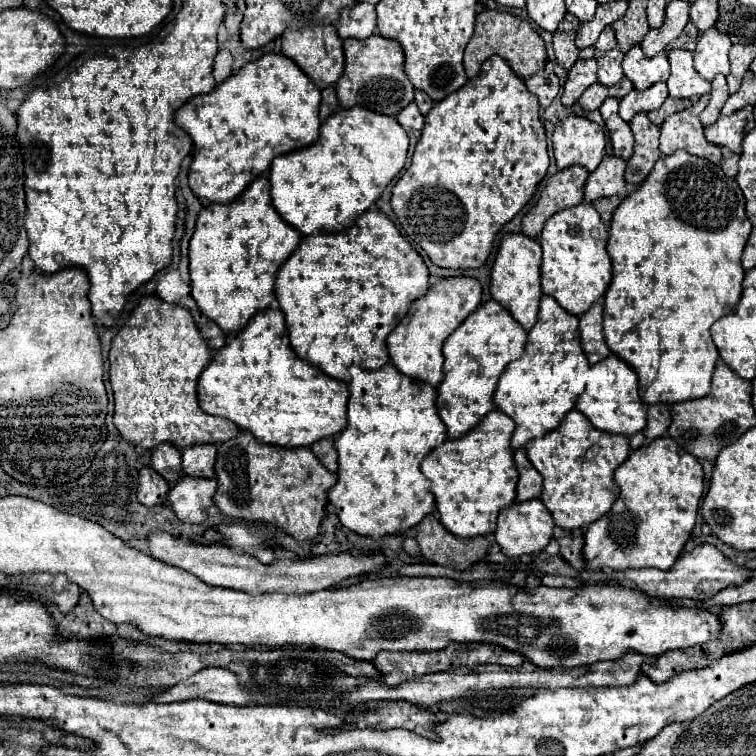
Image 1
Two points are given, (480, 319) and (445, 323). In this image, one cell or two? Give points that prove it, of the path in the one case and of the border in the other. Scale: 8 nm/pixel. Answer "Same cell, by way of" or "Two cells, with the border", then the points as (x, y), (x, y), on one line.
Two cells, with the border (436, 387), (443, 381), (444, 356), (442, 347), (445, 340), (483, 302)

